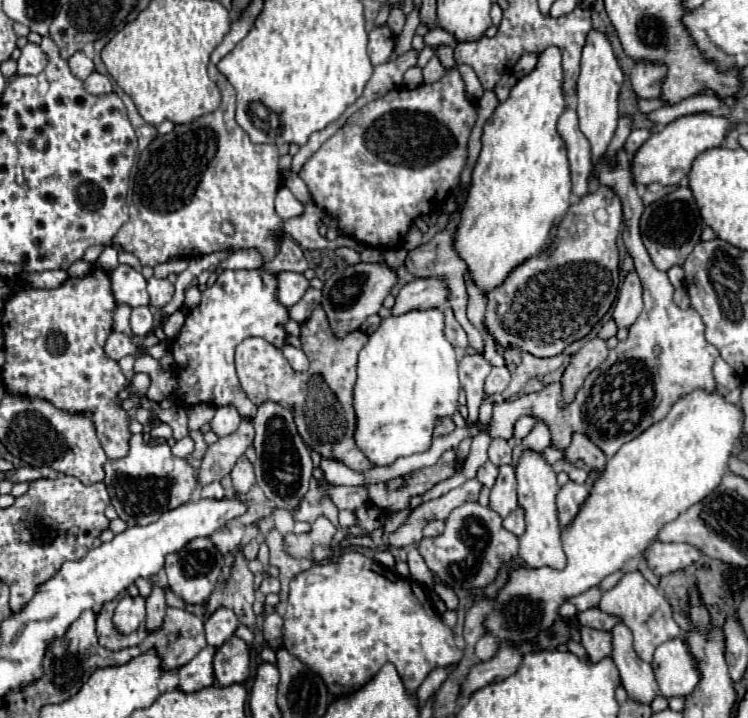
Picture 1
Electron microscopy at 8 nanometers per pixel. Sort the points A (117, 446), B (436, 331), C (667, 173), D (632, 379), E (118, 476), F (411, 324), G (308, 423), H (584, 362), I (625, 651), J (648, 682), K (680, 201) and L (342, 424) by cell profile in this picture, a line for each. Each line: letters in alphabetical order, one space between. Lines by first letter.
A
B F
C
D
E
G L
H
I J
K

